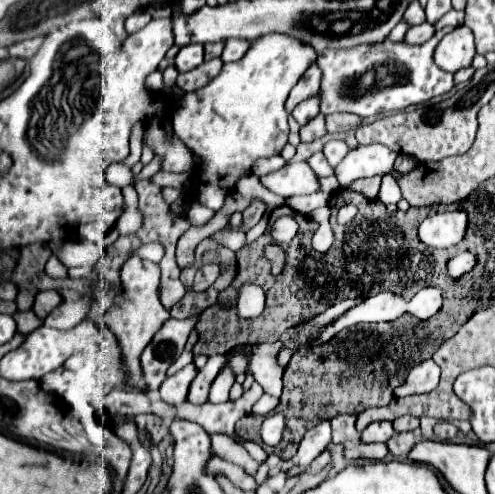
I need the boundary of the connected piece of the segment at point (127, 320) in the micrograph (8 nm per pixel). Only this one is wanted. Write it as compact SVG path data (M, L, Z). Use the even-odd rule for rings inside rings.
M130 257L120 267L120 279L122 279L122 295L116 299L112 309L108 309L102 315L102 321L106 327L112 327L112 331L116 331L116 337L120 339L120 345L124 347L128 381L136 387L146 387L142 381L140 353L152 341L152 337L158 333L158 329L170 319L170 311L158 299L160 267L152 261L142 261L140 257Z

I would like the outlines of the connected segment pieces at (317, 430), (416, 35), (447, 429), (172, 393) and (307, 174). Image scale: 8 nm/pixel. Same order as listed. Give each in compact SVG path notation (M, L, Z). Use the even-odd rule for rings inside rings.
M324 421L320 425L316 425L314 429L310 429L304 435L304 439L300 441L298 453L294 457L296 465L298 467L308 467L326 449L328 443L330 443L330 423Z
M422 23L422 25L416 25L416 27L410 27L404 35L404 43L406 45L422 45L424 41L428 41L430 37L434 35L434 27L430 23Z
M442 421L442 423L438 423L438 425L434 427L434 433L436 433L436 437L438 437L440 441L452 441L452 439L458 435L458 429L456 429L452 423Z
M192 362L178 371L175 375L168 377L162 383L162 401L168 405L180 405L188 399L190 383L197 375L197 367Z
M306 161L286 163L280 171L260 177L260 183L282 197L310 195L320 191L320 179Z

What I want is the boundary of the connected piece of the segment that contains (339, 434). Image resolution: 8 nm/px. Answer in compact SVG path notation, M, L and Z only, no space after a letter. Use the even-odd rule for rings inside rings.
M338 415L332 421L332 439L334 443L346 443L346 441L358 441L358 431L354 427L356 417L354 415Z

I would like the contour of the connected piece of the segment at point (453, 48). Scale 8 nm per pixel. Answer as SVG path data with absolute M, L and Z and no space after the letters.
M460 25L452 33L448 33L434 51L434 63L450 73L456 73L458 69L470 67L474 57L474 37L468 27Z

